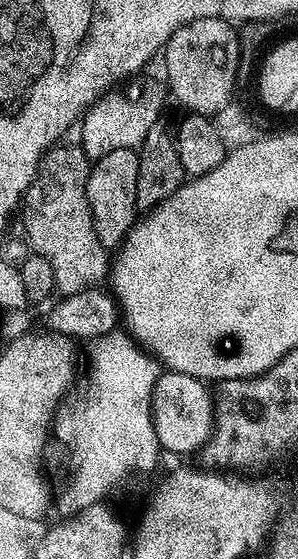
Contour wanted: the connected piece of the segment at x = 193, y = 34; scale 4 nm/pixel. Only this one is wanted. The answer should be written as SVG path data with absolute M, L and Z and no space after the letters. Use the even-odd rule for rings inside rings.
M199 18L179 26L163 49L165 76L169 79L168 91L189 108L190 113L212 117L221 109L230 107L233 83L237 80L237 52L239 53L239 32L234 25L219 18Z

